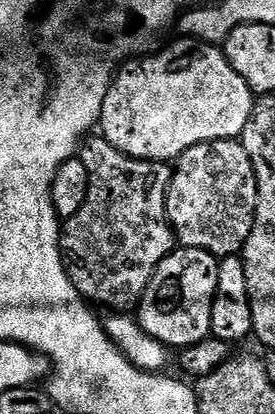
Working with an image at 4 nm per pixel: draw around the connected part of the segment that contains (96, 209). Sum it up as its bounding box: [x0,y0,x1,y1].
[59,135,177,315]

